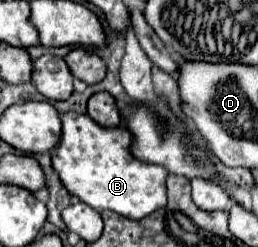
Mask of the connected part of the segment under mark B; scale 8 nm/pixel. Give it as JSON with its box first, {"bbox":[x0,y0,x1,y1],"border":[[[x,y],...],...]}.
{"bbox":[52,112,168,220],"border":[[[78,112],[60,114],[60,120],[62,136],[56,152],[52,154],[52,168],[70,194],[76,194],[98,212],[112,210],[132,220],[146,218],[164,206],[164,178],[168,172],[162,166],[144,164],[128,154],[132,136],[128,136],[124,126],[100,128],[88,114]]]}

